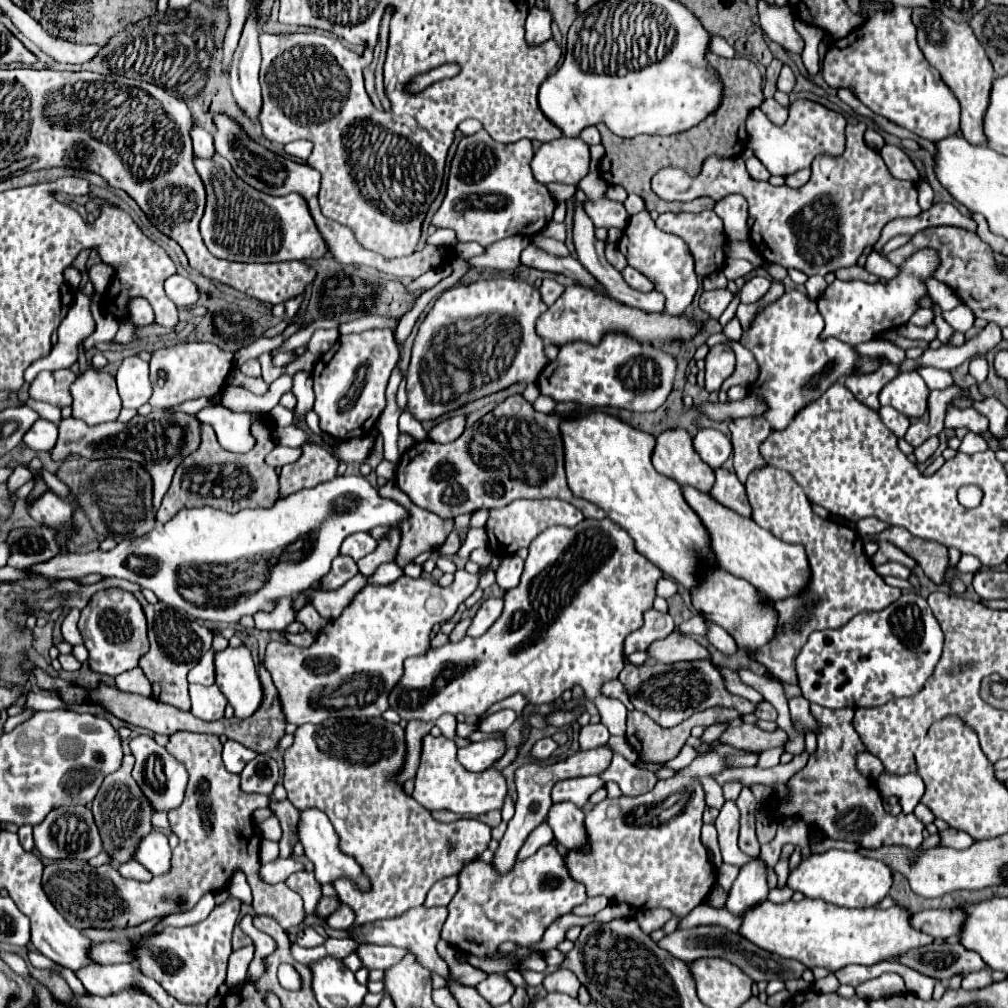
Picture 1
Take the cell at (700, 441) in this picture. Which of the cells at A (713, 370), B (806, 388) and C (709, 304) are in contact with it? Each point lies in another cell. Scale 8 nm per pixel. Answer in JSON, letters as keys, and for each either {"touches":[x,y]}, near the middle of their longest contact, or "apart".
{"A":"apart","B":"apart","C":"apart"}

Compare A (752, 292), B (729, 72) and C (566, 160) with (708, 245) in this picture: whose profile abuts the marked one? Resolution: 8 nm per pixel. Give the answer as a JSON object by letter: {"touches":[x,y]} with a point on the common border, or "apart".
{"A":"apart","B":{"touches":[687,211]},"C":"apart"}

